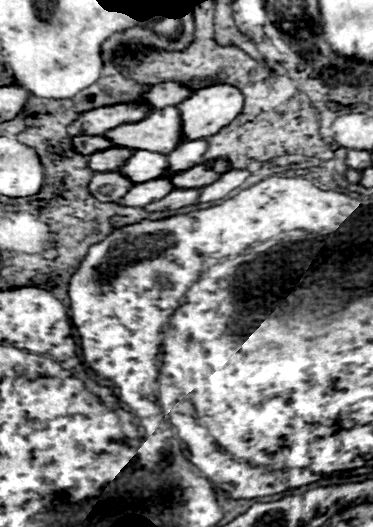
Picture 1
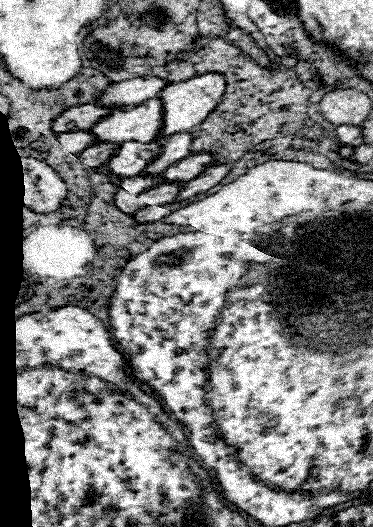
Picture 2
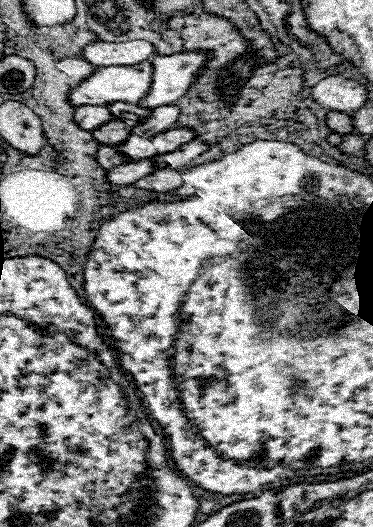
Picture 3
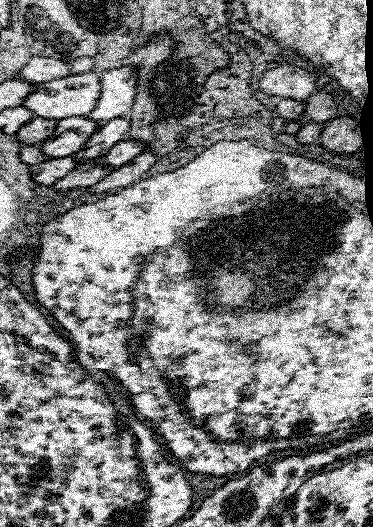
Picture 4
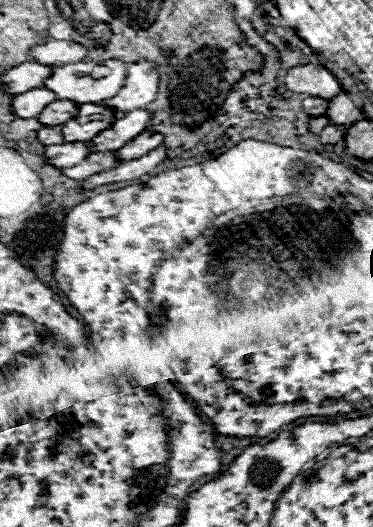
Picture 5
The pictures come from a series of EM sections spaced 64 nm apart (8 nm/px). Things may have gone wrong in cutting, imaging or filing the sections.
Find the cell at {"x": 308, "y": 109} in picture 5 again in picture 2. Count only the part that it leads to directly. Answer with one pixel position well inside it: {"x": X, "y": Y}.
{"x": 354, "y": 136}

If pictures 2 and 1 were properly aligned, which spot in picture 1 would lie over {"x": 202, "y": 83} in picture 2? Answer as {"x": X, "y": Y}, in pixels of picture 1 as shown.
{"x": 213, "y": 97}

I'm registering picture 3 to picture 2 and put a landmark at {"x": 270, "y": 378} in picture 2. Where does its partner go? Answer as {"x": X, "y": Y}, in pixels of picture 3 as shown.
{"x": 231, "y": 350}

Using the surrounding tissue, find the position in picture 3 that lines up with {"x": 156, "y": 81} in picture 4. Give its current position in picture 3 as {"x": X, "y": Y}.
{"x": 204, "y": 78}

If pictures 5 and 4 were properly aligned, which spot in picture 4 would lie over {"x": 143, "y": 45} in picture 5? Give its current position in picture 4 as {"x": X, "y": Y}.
{"x": 112, "y": 60}

